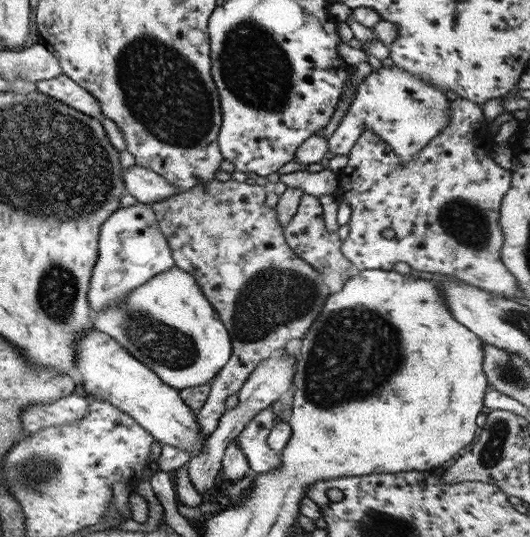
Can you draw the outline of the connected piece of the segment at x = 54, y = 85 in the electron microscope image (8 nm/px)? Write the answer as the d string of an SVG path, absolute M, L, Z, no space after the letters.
M63 73L49 80L38 80L35 86L39 94L45 94L90 118L97 119L101 114L97 99Z

